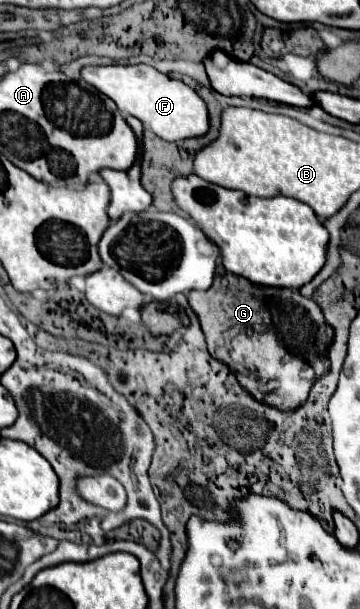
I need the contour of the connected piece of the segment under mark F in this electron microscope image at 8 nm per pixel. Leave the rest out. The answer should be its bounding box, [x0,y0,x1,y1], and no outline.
[81,65,209,141]

